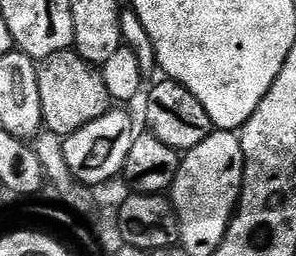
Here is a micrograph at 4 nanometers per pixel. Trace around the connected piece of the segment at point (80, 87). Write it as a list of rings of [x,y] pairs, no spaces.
[[[73,49],[52,53],[52,57],[41,60],[38,80],[40,109],[45,130],[61,137],[76,133],[76,129],[84,129],[84,125],[104,117],[112,109],[112,100],[104,85],[101,70],[95,64],[81,59]]]

